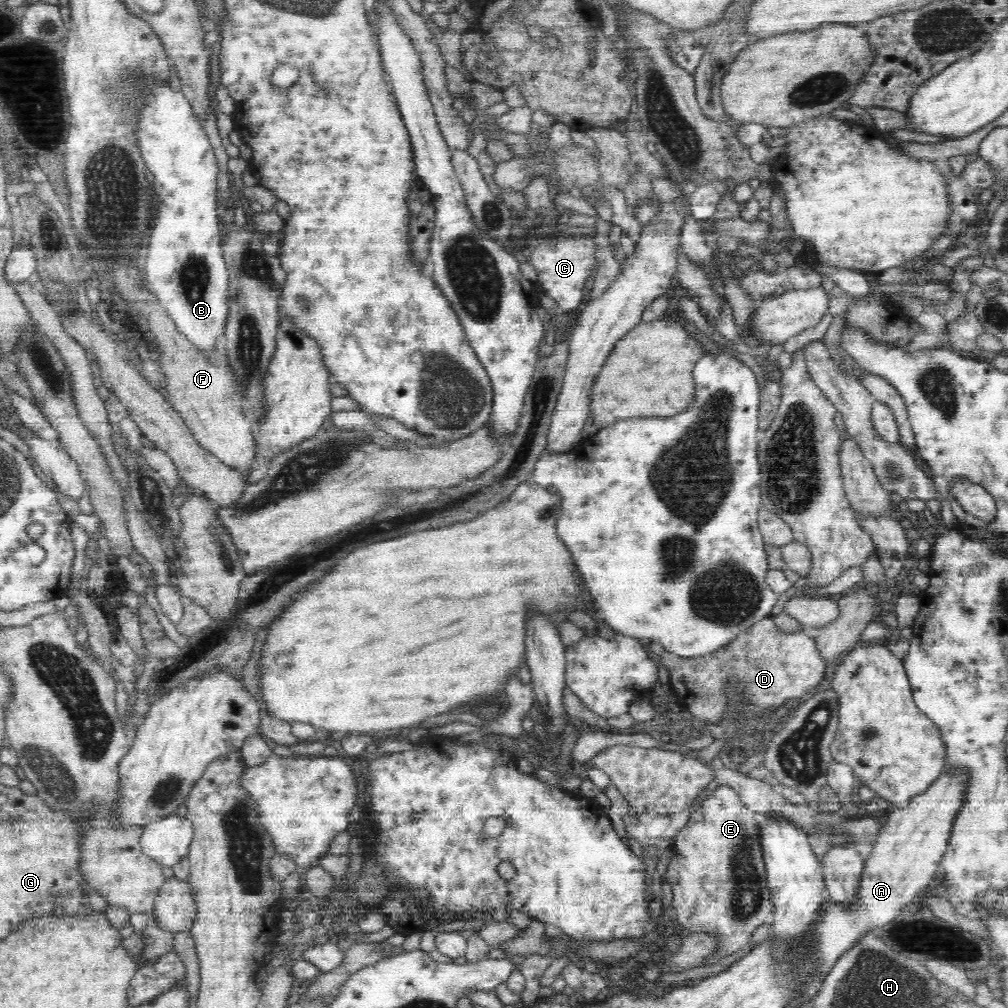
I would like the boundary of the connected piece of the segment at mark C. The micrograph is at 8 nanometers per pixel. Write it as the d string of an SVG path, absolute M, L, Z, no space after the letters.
M541 240L527 251L531 259L543 293L556 301L556 307L564 312L578 310L584 302L582 290L588 282L588 277L594 274L596 264L596 245L591 241L554 242Z

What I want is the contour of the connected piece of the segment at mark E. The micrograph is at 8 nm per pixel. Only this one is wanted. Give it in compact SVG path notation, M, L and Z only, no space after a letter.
M720 785L718 790L714 790L712 794L708 794L708 798L704 800L702 808L698 808L696 812L691 814L689 822L686 827L671 840L672 851L674 856L671 858L670 863L667 866L666 876L670 882L670 888L674 894L673 907L677 920L680 926L685 926L688 930L694 932L706 932L706 933L716 933L720 938L720 947L717 948L717 952L714 955L710 955L708 959L705 960L704 964L716 964L718 960L726 958L740 949L746 949L748 944L750 944L750 938L752 938L752 932L762 926L762 924L770 924L774 920L774 903L772 903L770 890L767 884L767 874L765 869L765 864L763 861L763 852L761 849L761 835L762 835L762 824L766 824L767 818L760 816L755 811L750 810L742 801L740 796L730 787L729 785Z

